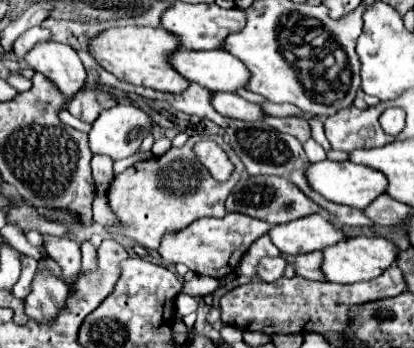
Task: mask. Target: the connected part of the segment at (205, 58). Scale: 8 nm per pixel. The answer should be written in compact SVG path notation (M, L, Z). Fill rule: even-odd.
M181 50L173 56L173 68L189 82L197 82L211 92L237 92L251 78L247 66L227 50Z

